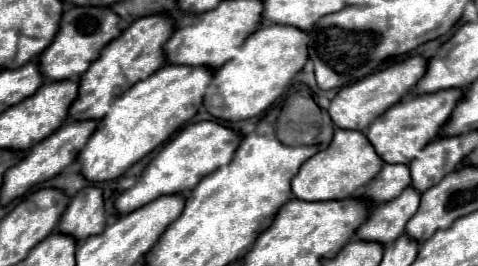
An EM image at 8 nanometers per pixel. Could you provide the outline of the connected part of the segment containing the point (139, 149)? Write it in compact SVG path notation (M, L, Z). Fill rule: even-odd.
M166 64L150 78L134 84L112 104L110 112L98 122L88 144L80 150L78 162L82 166L82 174L90 182L118 178L156 146L170 140L196 116L202 106L202 92L206 92L206 84L210 84L210 76L214 76L214 70L206 66L186 68L182 64Z

